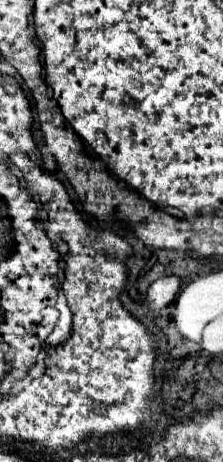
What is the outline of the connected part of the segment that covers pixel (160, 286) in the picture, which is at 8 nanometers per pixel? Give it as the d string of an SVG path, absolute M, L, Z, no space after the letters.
M170 274L170 276L162 276L158 278L150 288L148 288L148 298L146 298L146 304L148 308L152 310L158 310L158 308L164 308L168 304L174 302L176 294L180 290L180 278Z

